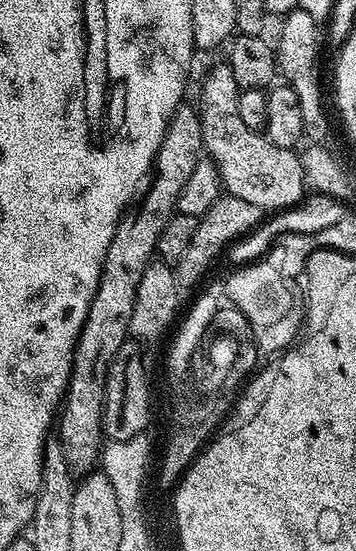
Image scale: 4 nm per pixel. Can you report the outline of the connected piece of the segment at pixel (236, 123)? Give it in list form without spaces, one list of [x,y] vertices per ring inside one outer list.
[[[220,61],[203,79],[203,88],[199,91],[197,110],[203,134],[203,150],[217,165],[222,190],[233,197],[241,197],[252,205],[263,208],[264,212],[275,213],[280,209],[290,209],[300,202],[305,195],[302,161],[290,147],[278,147],[267,139],[266,134],[249,129],[237,113],[237,101],[241,88],[233,77],[230,63]]]

